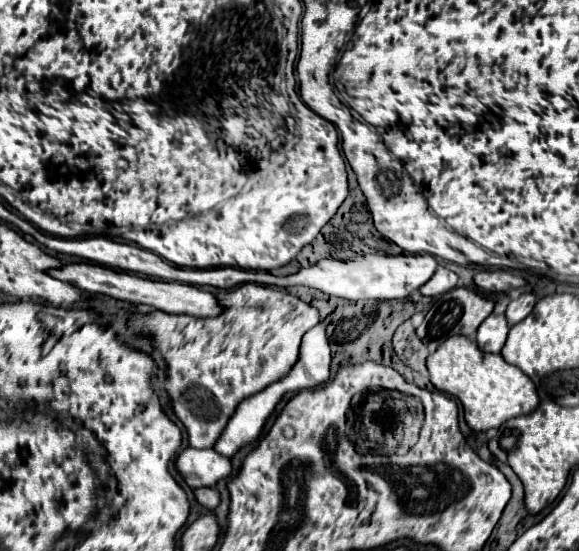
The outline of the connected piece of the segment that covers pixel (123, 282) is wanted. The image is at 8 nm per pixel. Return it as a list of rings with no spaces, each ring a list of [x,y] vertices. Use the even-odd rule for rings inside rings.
[[[70,263],[62,269],[52,271],[56,279],[62,281],[74,281],[80,289],[90,291],[90,293],[104,293],[120,301],[128,303],[144,303],[156,309],[162,309],[166,313],[184,313],[184,315],[194,315],[194,317],[214,317],[222,313],[222,307],[218,305],[216,297],[208,291],[202,291],[194,285],[184,285],[184,283],[172,283],[172,281],[154,281],[154,279],[144,279],[136,277],[130,273],[120,273],[110,267],[100,267],[100,265],[86,265],[86,263]]]

